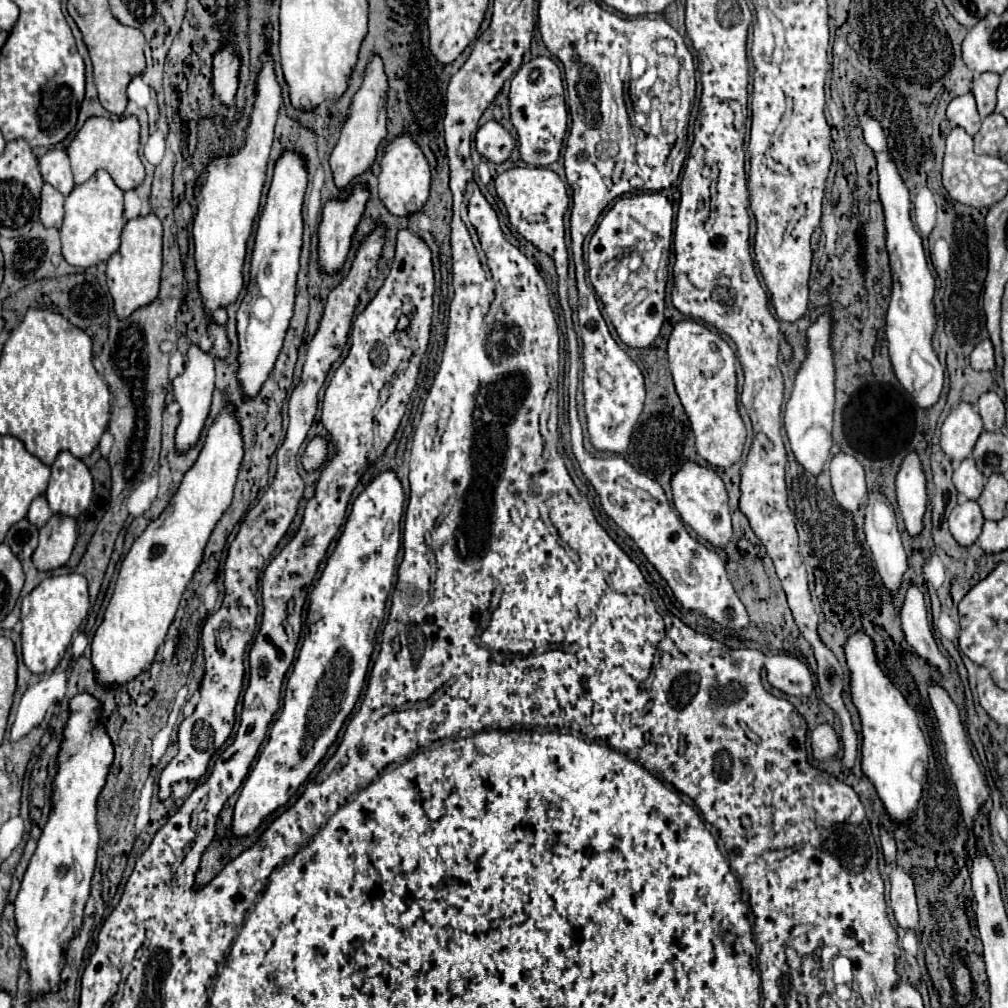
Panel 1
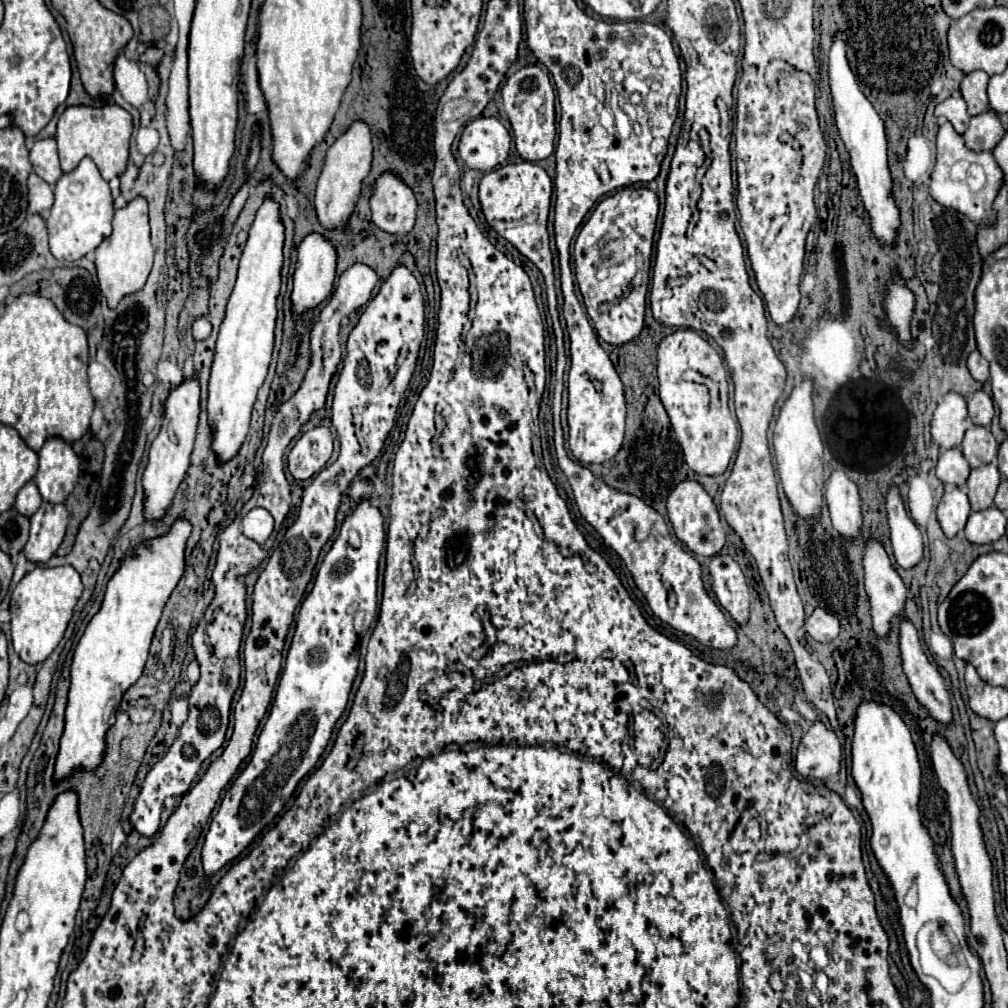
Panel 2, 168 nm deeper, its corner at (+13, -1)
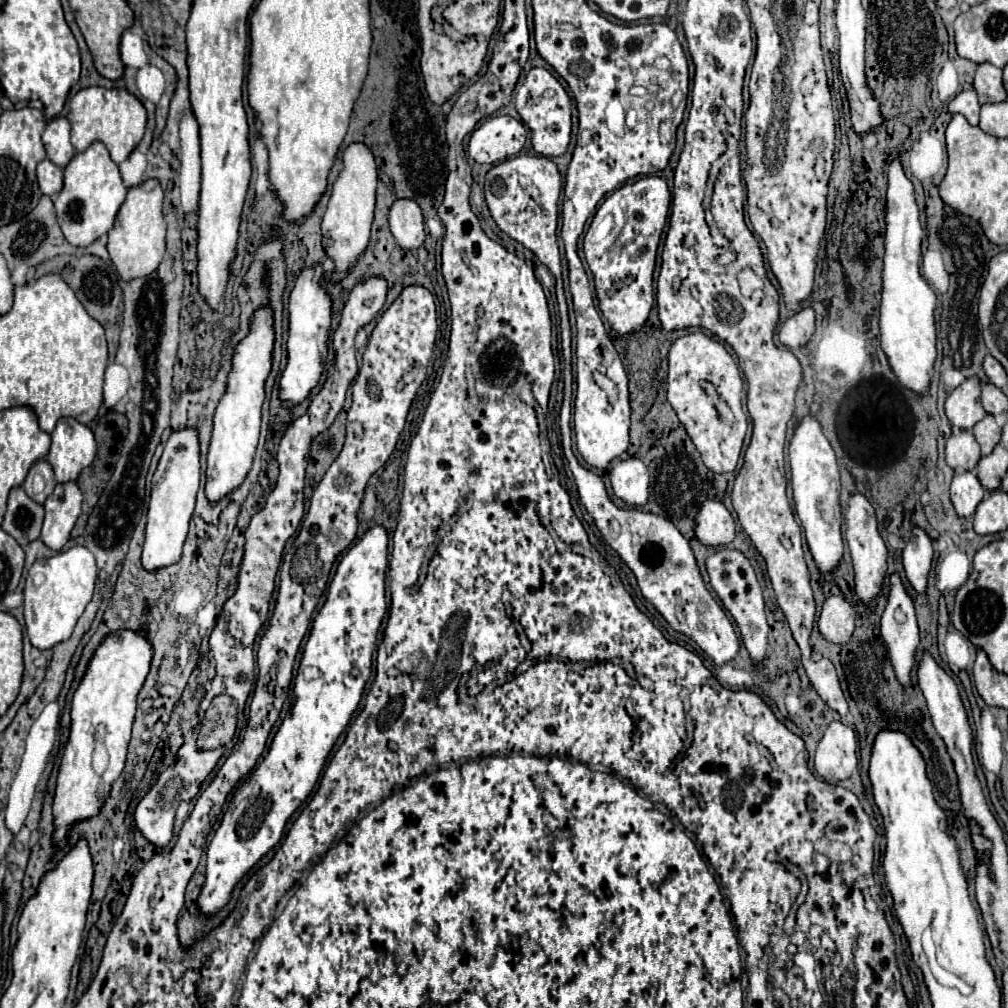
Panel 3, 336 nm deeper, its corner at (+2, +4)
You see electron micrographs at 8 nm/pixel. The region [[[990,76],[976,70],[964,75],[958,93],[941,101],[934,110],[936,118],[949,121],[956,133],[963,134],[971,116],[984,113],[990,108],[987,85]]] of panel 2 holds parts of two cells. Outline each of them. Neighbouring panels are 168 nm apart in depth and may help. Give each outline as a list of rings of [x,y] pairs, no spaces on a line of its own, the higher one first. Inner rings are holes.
[[[976,70],[964,75],[958,93],[966,100],[969,115],[984,113],[990,108],[987,85],[990,76],[985,71]]]
[[[954,93],[945,101],[941,101],[934,110],[936,118],[949,121],[956,133],[963,134],[969,125],[971,115],[967,111],[967,103],[960,93]]]

